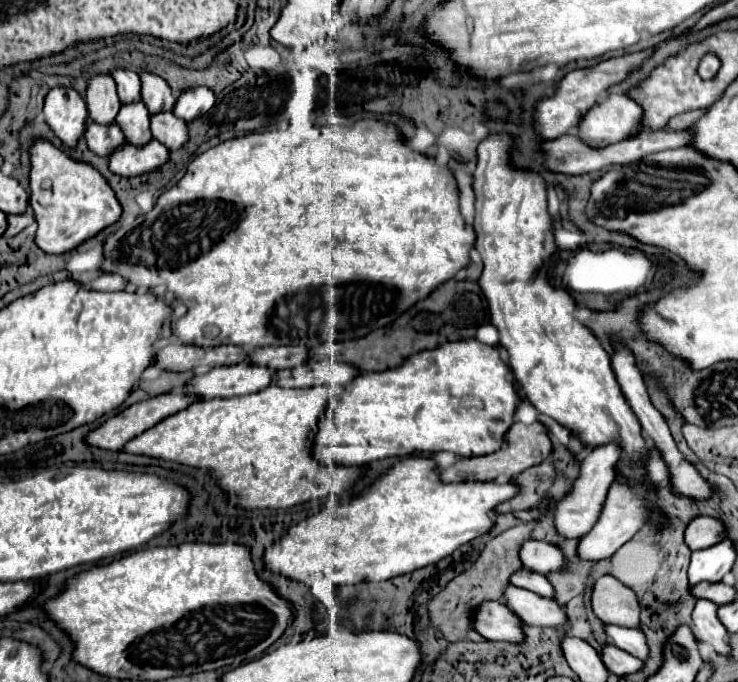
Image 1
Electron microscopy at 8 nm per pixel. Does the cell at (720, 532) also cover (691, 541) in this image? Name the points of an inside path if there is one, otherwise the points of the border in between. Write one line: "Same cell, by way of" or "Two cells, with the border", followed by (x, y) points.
Same cell, by way of (705, 537)

